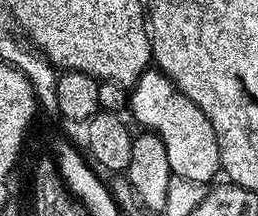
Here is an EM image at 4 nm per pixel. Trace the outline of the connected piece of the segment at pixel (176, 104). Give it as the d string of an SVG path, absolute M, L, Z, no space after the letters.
M156 68L145 70L131 87L127 110L148 133L155 134L166 152L167 164L176 177L209 184L221 170L215 132L203 112L165 74Z

